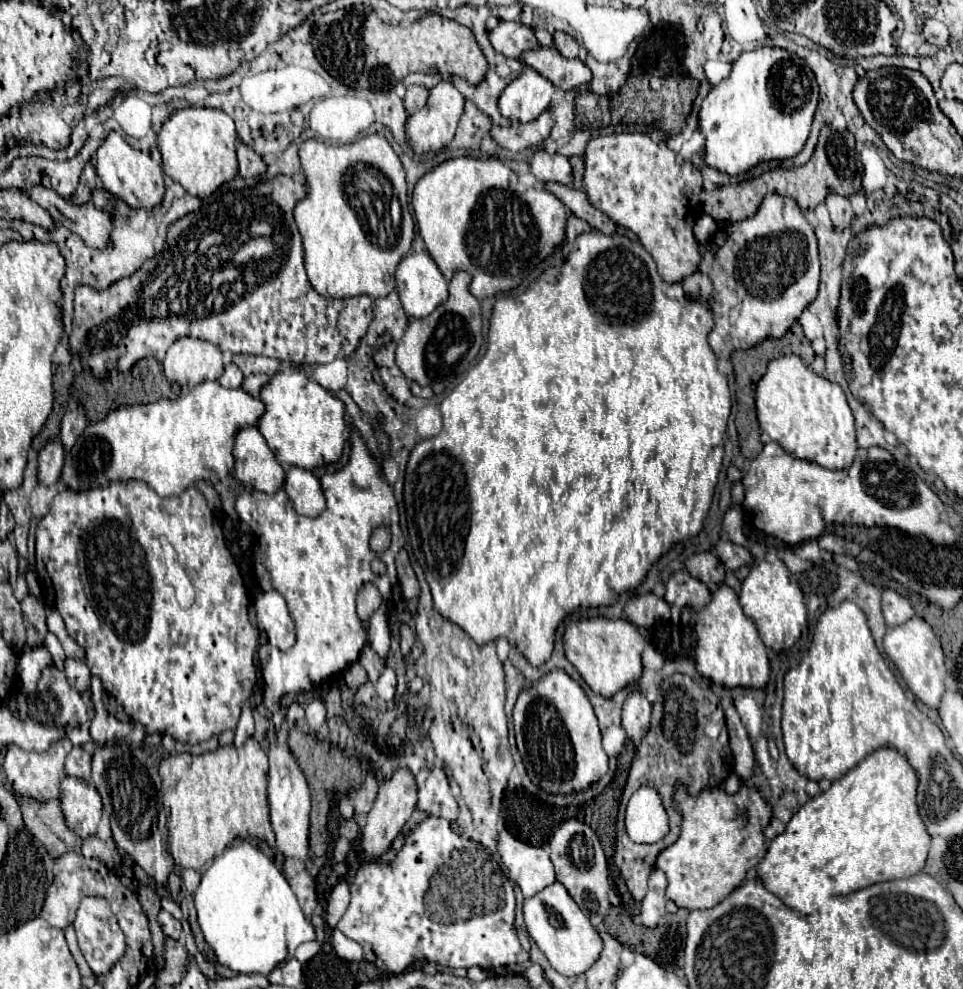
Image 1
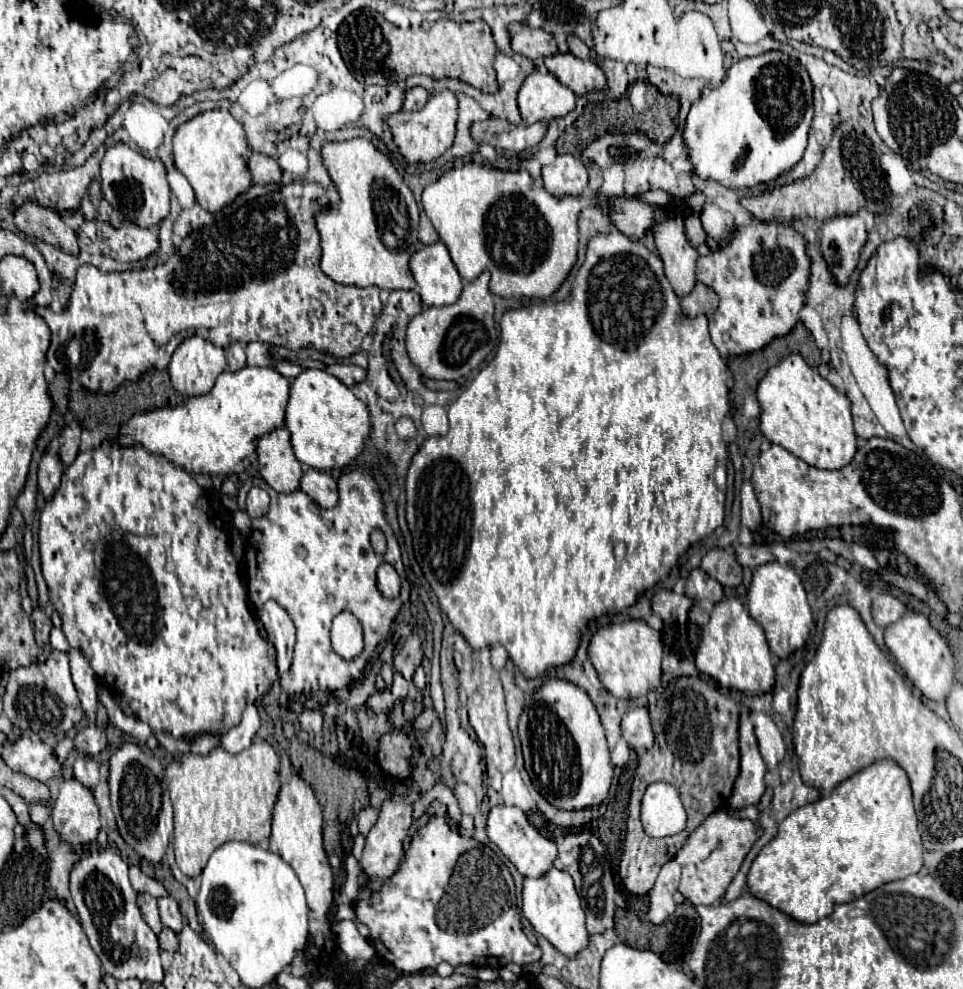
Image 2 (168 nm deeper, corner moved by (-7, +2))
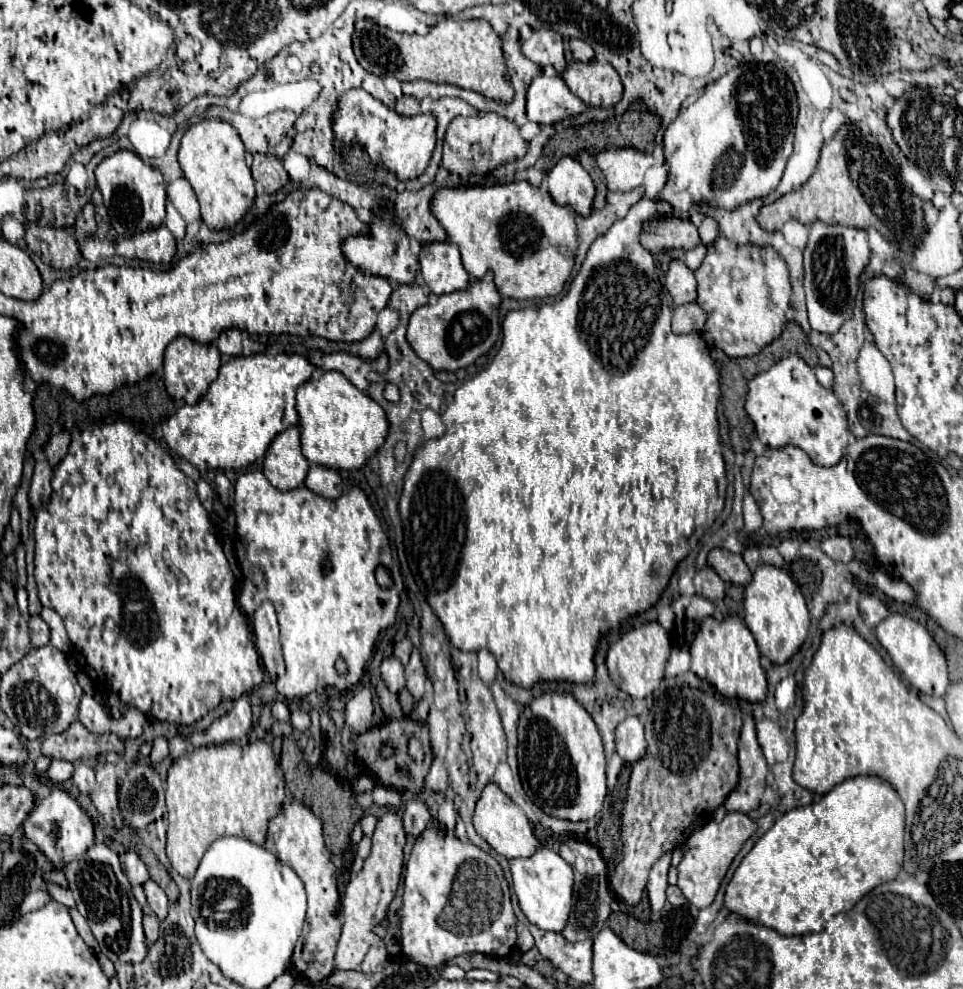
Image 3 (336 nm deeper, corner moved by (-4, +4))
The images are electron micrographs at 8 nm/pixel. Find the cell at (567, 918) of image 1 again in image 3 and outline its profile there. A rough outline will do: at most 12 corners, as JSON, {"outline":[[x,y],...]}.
{"outline":[[540,847],[510,859],[520,909],[562,933],[572,911],[572,867]]}

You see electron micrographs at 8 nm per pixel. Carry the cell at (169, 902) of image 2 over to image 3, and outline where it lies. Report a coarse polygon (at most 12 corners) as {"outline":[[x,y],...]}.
{"outline":[[154,881],[144,883],[148,905],[160,919],[168,917],[168,901]]}

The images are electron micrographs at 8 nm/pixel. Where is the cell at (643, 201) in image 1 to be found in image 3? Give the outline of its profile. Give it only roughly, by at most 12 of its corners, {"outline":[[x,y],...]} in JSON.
{"outline":[[670,259],[666,289],[676,305],[696,299],[696,279],[682,259]]}

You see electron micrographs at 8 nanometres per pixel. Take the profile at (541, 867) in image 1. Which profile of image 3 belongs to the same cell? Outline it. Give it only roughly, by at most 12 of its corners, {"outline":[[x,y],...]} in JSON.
{"outline":[[494,783],[476,803],[474,829],[498,855],[540,849],[528,817]]}

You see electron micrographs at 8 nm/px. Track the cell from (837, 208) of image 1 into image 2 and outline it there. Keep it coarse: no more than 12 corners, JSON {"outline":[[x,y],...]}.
{"outline":[[859,215],[821,227],[821,255],[837,285],[847,285],[865,247]]}

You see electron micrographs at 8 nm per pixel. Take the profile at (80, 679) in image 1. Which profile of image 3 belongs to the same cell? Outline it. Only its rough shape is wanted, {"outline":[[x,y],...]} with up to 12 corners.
{"outline":[[82,695],[78,721],[92,733],[108,733],[104,709]]}

